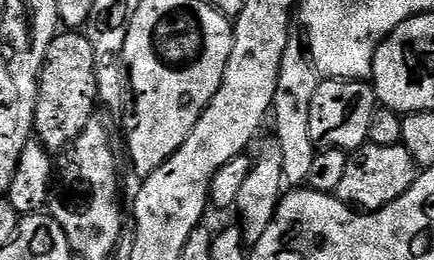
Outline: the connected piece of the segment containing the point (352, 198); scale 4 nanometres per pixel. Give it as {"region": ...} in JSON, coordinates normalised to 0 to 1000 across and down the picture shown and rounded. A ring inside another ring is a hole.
{"region":[[[846,546],[804,592],[797,665],[772,735],[776,765],[841,815],[878,812],[889,788],[917,773],[935,727],[954,712],[963,646],[954,604],[926,558],[862,558]]]}

